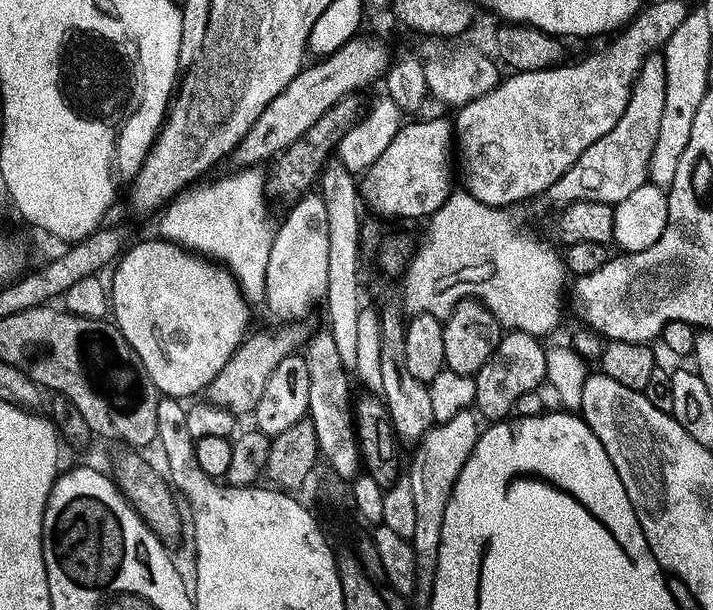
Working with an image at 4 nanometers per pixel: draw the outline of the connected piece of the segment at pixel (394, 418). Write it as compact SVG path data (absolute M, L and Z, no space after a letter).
M388 328L381 331L376 371L380 375L380 387L388 409L394 433L404 443L417 443L435 424L429 387L412 376L406 367L406 328Z

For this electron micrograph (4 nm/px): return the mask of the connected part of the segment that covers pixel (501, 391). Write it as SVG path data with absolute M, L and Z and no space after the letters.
M505 331L494 354L476 373L474 406L488 422L499 422L509 417L521 395L533 393L535 387L547 377L546 348L537 337L528 333Z

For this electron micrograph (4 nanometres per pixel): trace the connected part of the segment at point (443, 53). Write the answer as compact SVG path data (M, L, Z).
M425 37L418 51L423 61L429 95L452 108L459 108L486 95L502 80L502 73L500 74L499 70L488 61L487 56L476 45L465 40Z

